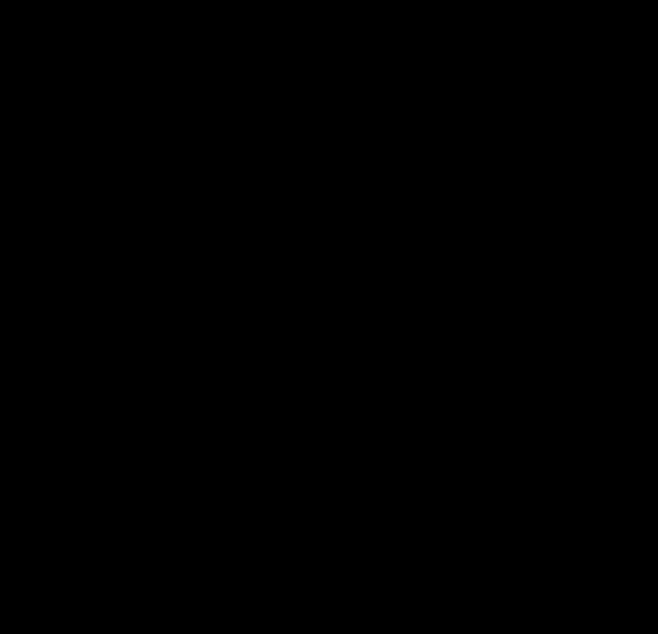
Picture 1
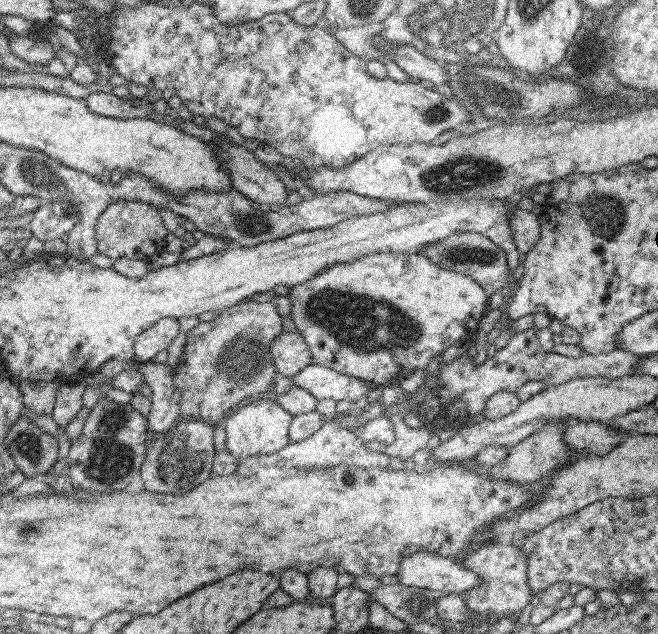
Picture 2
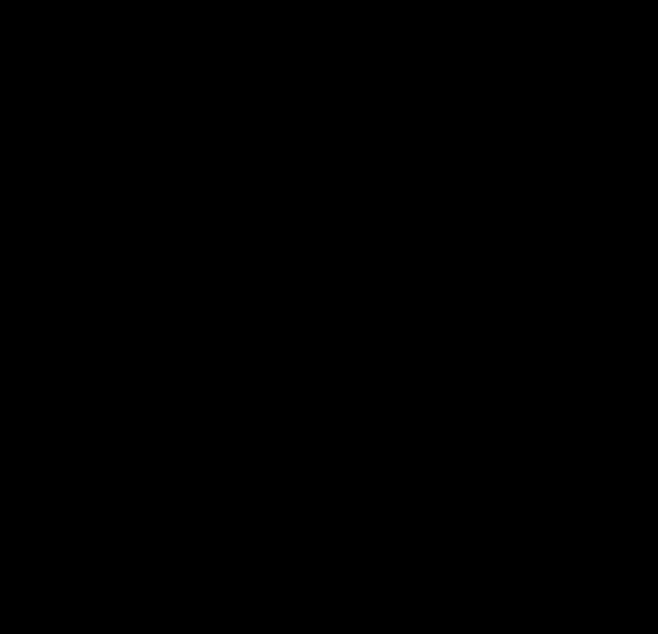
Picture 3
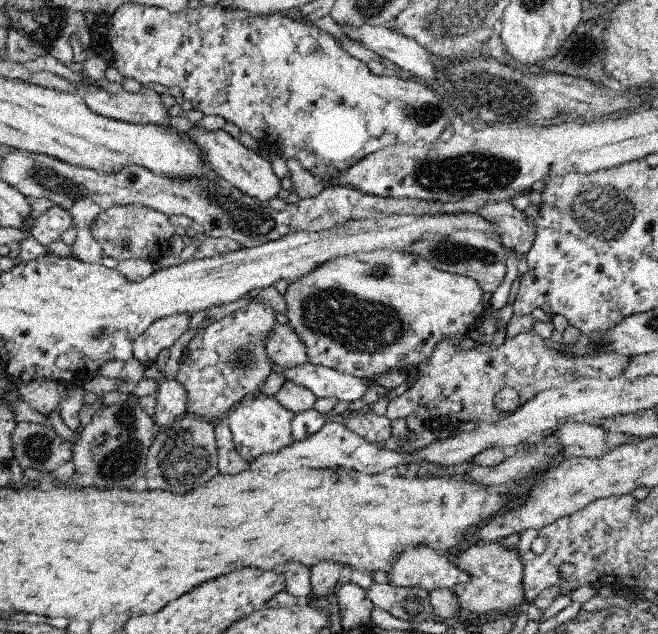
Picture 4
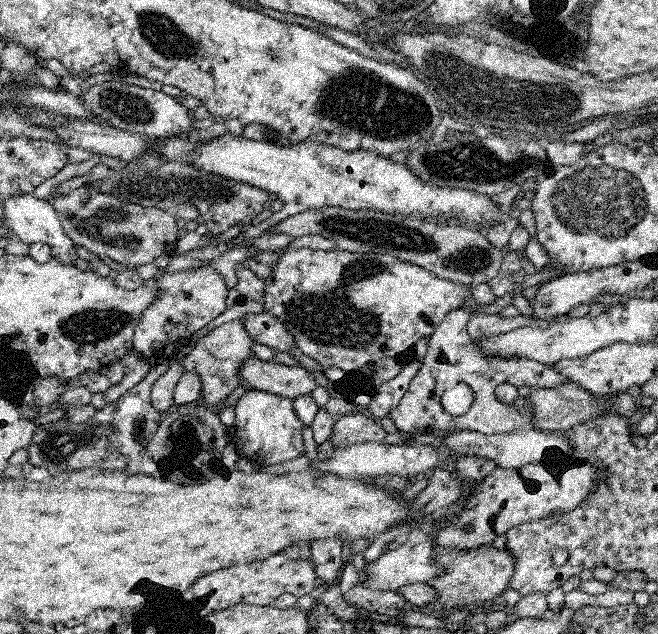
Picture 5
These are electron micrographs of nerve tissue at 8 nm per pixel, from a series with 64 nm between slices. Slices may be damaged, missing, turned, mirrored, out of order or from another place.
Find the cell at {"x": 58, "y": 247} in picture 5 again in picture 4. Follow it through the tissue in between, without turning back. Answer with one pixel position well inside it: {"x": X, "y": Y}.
{"x": 14, "y": 211}

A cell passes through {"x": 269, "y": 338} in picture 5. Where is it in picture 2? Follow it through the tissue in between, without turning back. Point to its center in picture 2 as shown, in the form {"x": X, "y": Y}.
{"x": 289, "y": 353}

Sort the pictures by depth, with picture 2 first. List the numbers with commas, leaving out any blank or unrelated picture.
2, 4, 5

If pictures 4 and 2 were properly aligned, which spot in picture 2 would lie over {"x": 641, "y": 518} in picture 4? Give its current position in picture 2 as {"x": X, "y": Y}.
{"x": 641, "y": 518}

